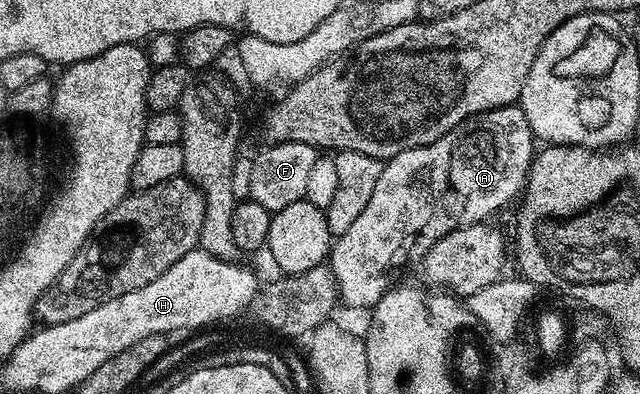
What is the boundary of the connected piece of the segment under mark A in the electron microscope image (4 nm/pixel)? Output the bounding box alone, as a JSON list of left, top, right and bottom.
[328,104,536,310]

